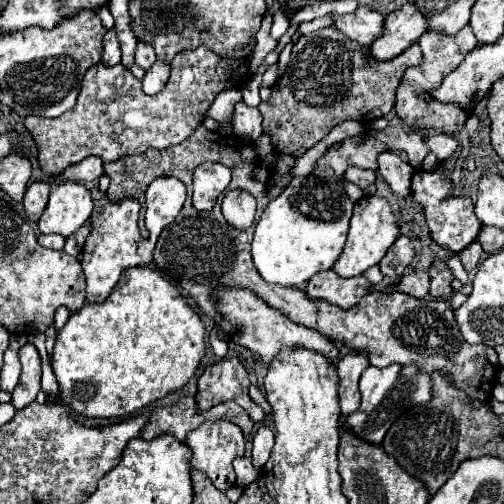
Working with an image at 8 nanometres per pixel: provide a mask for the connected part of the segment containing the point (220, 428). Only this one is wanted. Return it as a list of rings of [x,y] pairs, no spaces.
[[[215,420],[215,422],[205,422],[199,428],[191,430],[187,434],[185,444],[191,448],[193,458],[191,458],[191,466],[205,472],[213,484],[217,486],[217,490],[225,492],[231,486],[235,486],[235,476],[233,476],[233,456],[241,456],[245,450],[245,438],[241,428],[237,428],[237,424],[229,422],[229,420]]]

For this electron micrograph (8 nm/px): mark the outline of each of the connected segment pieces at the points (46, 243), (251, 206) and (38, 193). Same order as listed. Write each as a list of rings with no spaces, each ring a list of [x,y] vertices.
[[[39,234],[37,236],[37,242],[43,246],[43,248],[51,248],[51,250],[61,250],[63,244],[65,244],[65,238],[63,236],[57,236],[57,234]]]
[[[231,190],[223,200],[223,216],[229,226],[237,230],[245,230],[255,220],[255,198],[249,192]]]
[[[33,182],[27,188],[25,198],[23,198],[23,208],[25,208],[25,216],[29,222],[39,222],[45,206],[47,206],[49,192],[51,192],[51,186],[47,182]]]

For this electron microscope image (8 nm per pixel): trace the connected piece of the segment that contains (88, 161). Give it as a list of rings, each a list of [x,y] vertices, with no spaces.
[[[97,156],[85,158],[81,164],[75,164],[69,172],[55,176],[55,180],[73,180],[73,182],[95,182],[103,174],[103,162]]]

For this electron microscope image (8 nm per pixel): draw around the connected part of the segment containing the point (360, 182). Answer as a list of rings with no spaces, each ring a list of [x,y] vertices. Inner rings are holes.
[[[349,166],[347,172],[345,172],[345,178],[353,184],[357,184],[359,188],[367,188],[369,184],[375,182],[377,174],[373,170],[363,170],[363,168],[357,168],[357,166]]]

